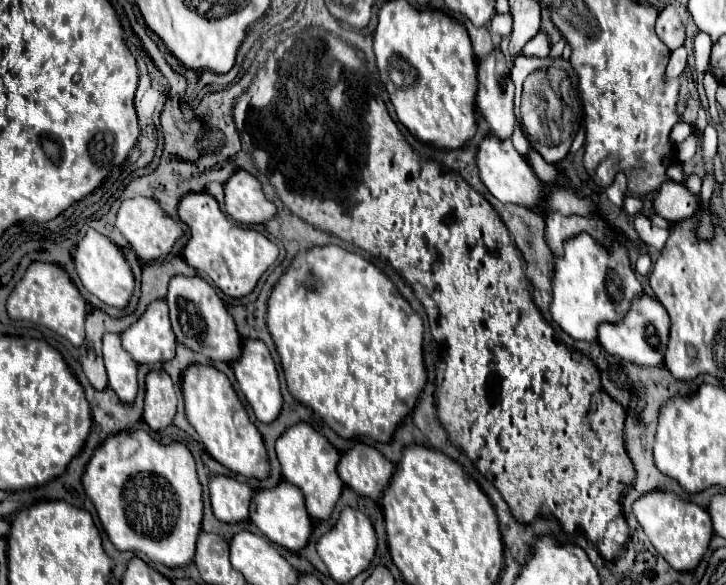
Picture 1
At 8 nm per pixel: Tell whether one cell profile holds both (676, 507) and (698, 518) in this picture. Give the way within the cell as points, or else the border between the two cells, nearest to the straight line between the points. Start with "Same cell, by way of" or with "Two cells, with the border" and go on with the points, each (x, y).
Same cell, by way of (698, 512)

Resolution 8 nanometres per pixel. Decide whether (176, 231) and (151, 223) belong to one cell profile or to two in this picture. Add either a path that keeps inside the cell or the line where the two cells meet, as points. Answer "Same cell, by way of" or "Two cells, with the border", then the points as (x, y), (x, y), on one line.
Same cell, by way of (164, 223)

